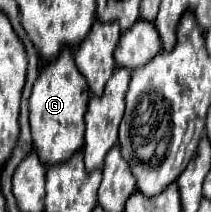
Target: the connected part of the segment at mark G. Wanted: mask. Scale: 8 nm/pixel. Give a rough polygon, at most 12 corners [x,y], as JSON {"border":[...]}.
{"border":[[64,48],[32,88],[30,126],[42,164],[84,144],[90,90]]}

